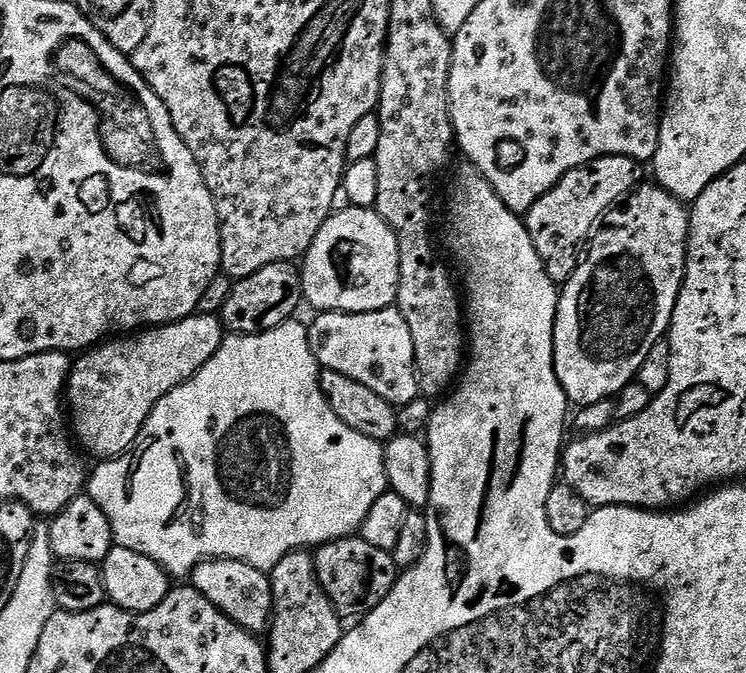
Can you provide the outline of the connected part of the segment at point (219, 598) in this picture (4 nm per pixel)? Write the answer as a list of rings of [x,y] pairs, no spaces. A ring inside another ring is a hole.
[[[217,558],[204,560],[190,577],[191,587],[198,590],[226,618],[253,634],[267,633],[272,617],[272,582],[269,573],[241,560]]]

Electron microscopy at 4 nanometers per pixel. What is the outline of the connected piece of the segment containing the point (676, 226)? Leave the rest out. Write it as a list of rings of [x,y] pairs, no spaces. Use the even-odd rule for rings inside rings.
[[[652,182],[646,184],[637,187],[622,206],[604,217],[603,227],[591,237],[586,255],[558,292],[554,370],[562,390],[576,406],[611,400],[627,384],[633,383],[646,354],[650,354],[654,342],[667,337],[668,327],[672,324],[674,306],[678,302],[684,267],[688,261],[690,212],[666,189]]]

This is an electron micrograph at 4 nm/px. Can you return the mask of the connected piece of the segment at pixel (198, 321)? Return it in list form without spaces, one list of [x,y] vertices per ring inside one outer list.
[[[193,314],[175,320],[173,324],[149,326],[135,334],[109,339],[77,355],[72,371],[68,373],[66,412],[79,447],[85,453],[88,451],[90,455],[97,456],[95,459],[100,462],[112,460],[129,451],[136,443],[146,418],[150,418],[154,406],[158,406],[158,402],[162,402],[162,398],[166,398],[170,390],[182,386],[195,372],[202,370],[202,366],[206,366],[206,362],[210,362],[210,358],[214,358],[214,354],[220,349],[225,335],[226,329],[220,323],[219,315]]]

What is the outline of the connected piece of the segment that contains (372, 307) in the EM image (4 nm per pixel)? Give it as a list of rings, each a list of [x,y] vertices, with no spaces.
[[[370,208],[333,212],[302,258],[303,299],[326,312],[380,312],[393,307],[400,281],[396,232]]]

